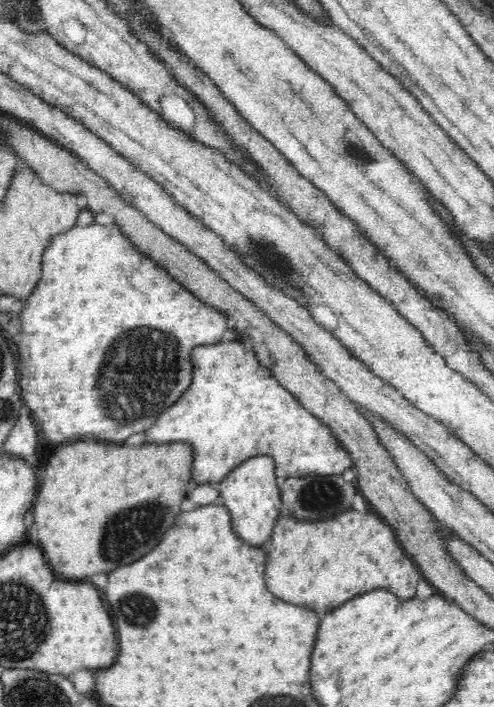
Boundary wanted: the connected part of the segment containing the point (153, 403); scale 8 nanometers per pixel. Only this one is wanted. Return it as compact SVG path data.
M118 223L110 225L94 224L76 225L68 232L57 234L48 244L42 258L42 274L34 292L25 301L26 310L22 312L22 340L18 342L20 350L20 390L26 407L30 408L32 418L40 422L42 434L46 442L62 442L62 440L78 440L78 438L104 438L104 440L126 440L136 432L146 432L160 418L164 410L176 404L182 394L188 390L194 377L192 366L192 350L198 346L215 344L230 329L229 315L216 309L196 297L191 290L168 273L164 265L156 259L148 257L133 243Z

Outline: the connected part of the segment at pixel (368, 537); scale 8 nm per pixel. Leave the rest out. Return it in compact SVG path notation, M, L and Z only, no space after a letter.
M350 507L330 520L304 522L294 514L281 513L271 536L270 556L266 566L266 586L280 600L296 606L312 606L312 610L324 616L326 612L339 607L356 594L383 587L392 590L401 599L414 598L421 579L421 570L399 544L395 530L379 514L354 510Z

